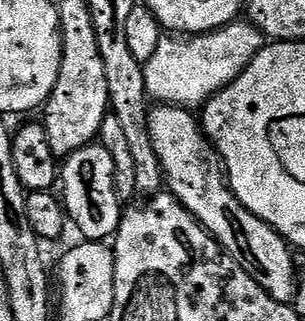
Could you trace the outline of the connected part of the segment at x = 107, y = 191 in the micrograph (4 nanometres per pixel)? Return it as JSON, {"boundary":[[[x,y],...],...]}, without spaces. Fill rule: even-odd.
{"boundary":[[[90,145],[64,160],[59,171],[59,187],[65,190],[63,202],[68,218],[72,226],[74,223],[81,230],[82,240],[105,241],[116,236],[123,214],[123,201],[115,189],[115,161],[111,161],[111,153],[107,153],[105,147]]]}

